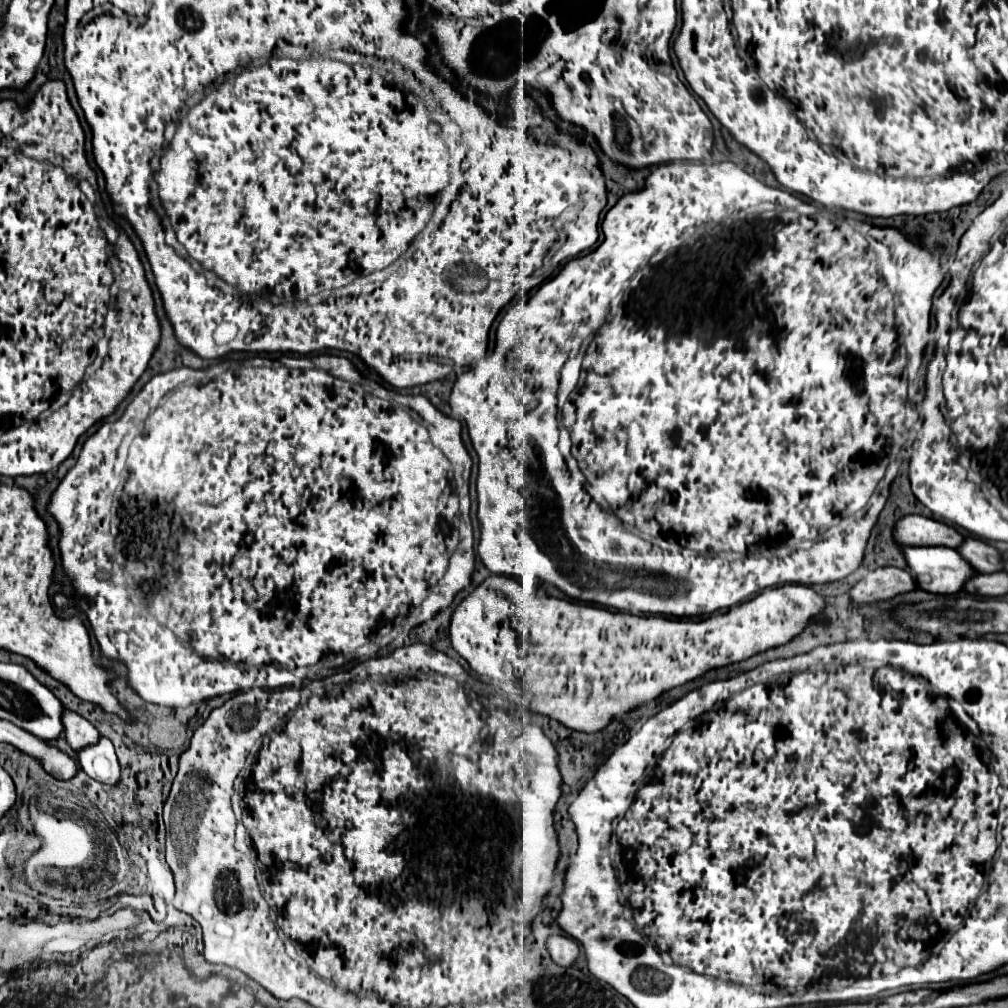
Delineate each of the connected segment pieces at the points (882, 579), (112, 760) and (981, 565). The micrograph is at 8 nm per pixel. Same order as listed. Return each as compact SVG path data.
M886 566L874 570L870 578L864 578L858 584L854 584L850 590L850 600L858 604L874 604L890 600L898 594L912 592L916 588L916 580L908 570Z
M100 738L98 744L88 746L78 752L80 768L94 780L116 786L120 780L120 764L114 752L114 746L108 738Z
M966 538L964 544L958 548L958 552L976 568L986 574L992 572L1002 572L1004 570L1004 560L1002 552L998 552L994 546L976 540L976 538Z

